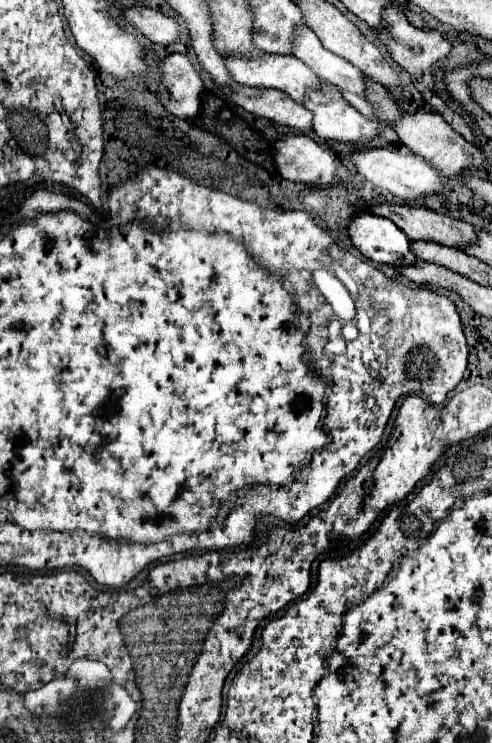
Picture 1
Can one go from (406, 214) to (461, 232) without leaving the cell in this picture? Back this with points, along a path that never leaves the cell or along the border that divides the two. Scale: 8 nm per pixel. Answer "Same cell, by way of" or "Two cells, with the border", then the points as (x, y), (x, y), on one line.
Same cell, by way of (434, 223)

